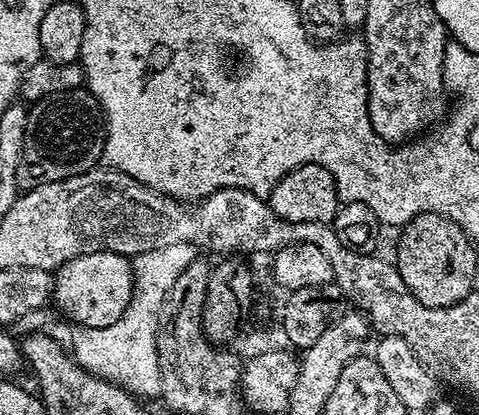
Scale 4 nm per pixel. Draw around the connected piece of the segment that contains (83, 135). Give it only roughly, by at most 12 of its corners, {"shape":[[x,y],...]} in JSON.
{"shape":[[77,87],[31,106],[51,180],[101,164],[105,114]]}

